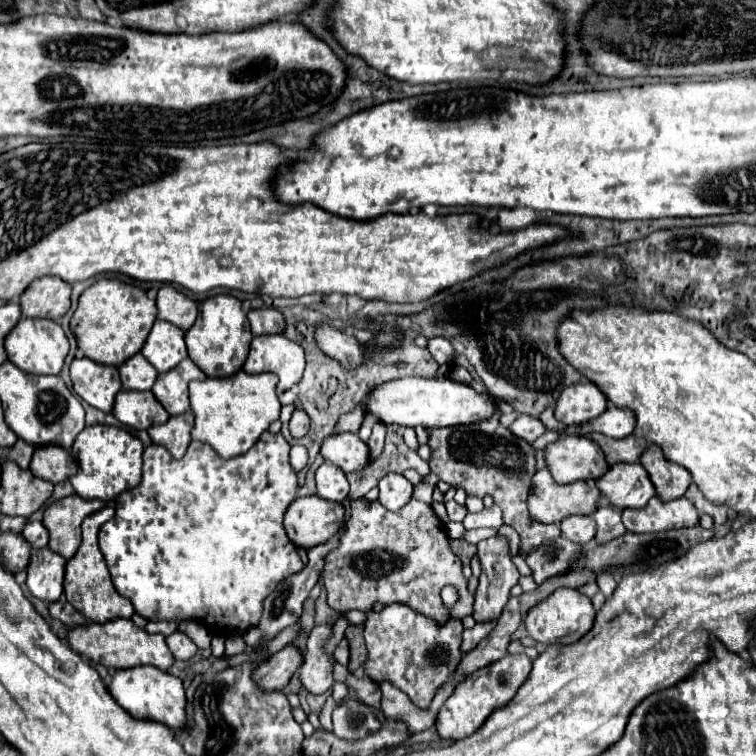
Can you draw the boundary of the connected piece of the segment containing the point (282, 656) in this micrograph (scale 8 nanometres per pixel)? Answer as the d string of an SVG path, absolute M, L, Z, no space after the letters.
M288 644L276 654L272 654L264 662L264 666L258 666L258 670L254 672L254 680L264 690L282 690L302 666L302 660L304 652L298 646Z

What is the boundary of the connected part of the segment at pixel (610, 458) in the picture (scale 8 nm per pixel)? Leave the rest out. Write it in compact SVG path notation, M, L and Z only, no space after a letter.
M590 432L586 434L590 440L594 440L604 456L606 456L606 462L612 466L616 462L638 462L640 454L644 452L644 448L648 446L646 440L638 440L638 436L630 434L626 438L608 438L608 436L602 436L602 434L596 434L596 432Z

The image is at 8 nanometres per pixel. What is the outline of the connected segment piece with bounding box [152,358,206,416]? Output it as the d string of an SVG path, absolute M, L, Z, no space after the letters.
M186 358L170 372L160 374L156 378L156 384L152 386L152 392L158 402L168 410L168 414L182 414L190 408L188 382L202 378L206 378L206 374L190 358Z

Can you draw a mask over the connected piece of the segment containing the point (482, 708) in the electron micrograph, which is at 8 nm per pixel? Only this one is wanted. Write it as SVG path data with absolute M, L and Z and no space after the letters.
M508 654L502 660L472 672L464 682L460 682L454 690L454 694L444 702L444 706L438 712L436 718L436 728L440 738L448 738L448 740L460 740L470 736L472 732L478 730L478 726L482 726L486 722L486 718L494 712L494 708L504 706L512 700L512 696L516 696L518 688L526 682L528 674L532 670L532 660L526 654Z

